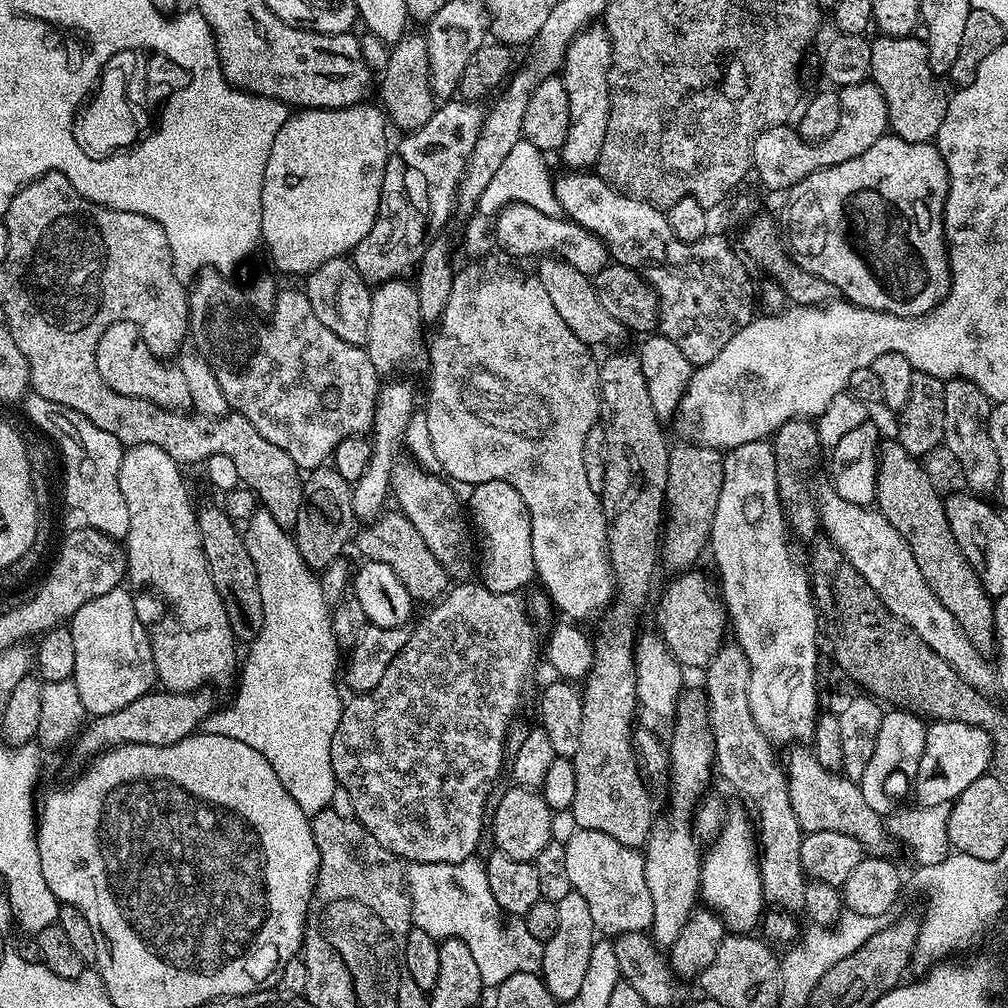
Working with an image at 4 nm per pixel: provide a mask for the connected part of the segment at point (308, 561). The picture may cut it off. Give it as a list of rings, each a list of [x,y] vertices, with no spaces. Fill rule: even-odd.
[[[331,465],[311,469],[303,479],[302,509],[294,527],[294,539],[305,564],[313,570],[323,570],[339,559],[347,542],[351,541],[356,523],[351,484]]]

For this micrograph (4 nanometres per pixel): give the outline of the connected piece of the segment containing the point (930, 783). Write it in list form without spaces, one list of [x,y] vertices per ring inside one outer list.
[[[953,720],[929,723],[926,727],[926,750],[922,754],[922,762],[918,762],[914,781],[915,803],[922,808],[951,804],[959,798],[962,790],[966,790],[966,786],[978,782],[978,778],[982,778],[993,764],[992,739],[986,730]]]

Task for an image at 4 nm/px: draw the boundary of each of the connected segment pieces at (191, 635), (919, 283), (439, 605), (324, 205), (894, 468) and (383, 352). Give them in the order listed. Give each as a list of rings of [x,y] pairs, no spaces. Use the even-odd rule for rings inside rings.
[[[134,444],[124,449],[118,470],[118,486],[122,490],[126,510],[130,510],[130,530],[126,537],[127,579],[136,584],[149,584],[154,591],[161,592],[165,602],[172,607],[172,613],[150,632],[159,687],[165,692],[198,692],[211,680],[220,684],[231,676],[233,679],[238,668],[238,641],[230,630],[224,600],[218,598],[218,590],[214,590],[210,566],[202,546],[202,534],[196,521],[197,509],[192,508],[192,500],[188,497],[188,488],[180,472],[183,472],[181,465],[176,464],[166,450],[158,450],[158,446]]]
[[[885,134],[866,154],[838,166],[821,168],[786,192],[786,244],[798,266],[826,278],[837,293],[859,308],[873,308],[892,316],[915,318],[934,310],[952,289],[948,246],[944,242],[944,203],[948,171],[935,143],[911,144]]]
[[[460,582],[449,587],[439,600],[431,605],[428,613],[420,620],[420,625],[409,631],[408,641],[398,650],[394,662],[386,666],[386,674],[382,674],[382,682],[374,686],[374,690],[353,695],[352,701],[343,705],[341,721],[334,731],[333,742],[330,745],[330,764],[336,775],[337,785],[348,795],[352,803],[351,815],[359,820],[362,827],[386,850],[390,850],[401,861],[411,863],[460,863],[477,855],[476,847],[480,844],[480,835],[486,832],[486,813],[490,808],[488,795],[500,776],[500,771],[506,768],[506,745],[508,733],[513,727],[512,719],[520,708],[520,695],[524,692],[524,683],[536,664],[538,644],[536,648],[536,632],[532,629],[533,617],[526,607],[526,600],[519,591],[512,593],[491,593],[479,582]]]
[[[365,102],[349,108],[306,108],[289,115],[282,130],[278,130],[278,138],[274,138],[274,146],[270,146],[270,158],[266,162],[266,174],[262,182],[262,222],[260,223],[263,247],[268,247],[268,256],[277,269],[272,268],[277,273],[289,272],[292,276],[300,276],[299,278],[307,277],[309,272],[318,270],[318,266],[322,266],[322,262],[330,262],[330,258],[348,256],[352,249],[358,246],[358,242],[362,242],[362,238],[366,238],[366,234],[370,234],[370,226],[374,226],[376,211],[380,208],[384,171],[390,155],[390,140],[388,144],[388,132],[384,129],[386,113],[383,107],[373,104]]]
[[[885,439],[876,461],[875,507],[884,515],[886,522],[906,538],[910,554],[914,554],[914,562],[918,562],[918,570],[922,570],[922,578],[926,578],[926,586],[934,590],[938,602],[958,618],[958,626],[962,626],[972,645],[979,652],[987,653],[993,647],[996,634],[996,605],[980,581],[980,573],[973,570],[966,554],[962,554],[954,538],[954,530],[950,530],[944,500],[936,493],[927,470],[920,464],[923,463],[911,456],[899,440]]]
[[[401,278],[398,280],[388,280],[384,284],[377,284],[372,288],[372,301],[370,302],[370,334],[368,335],[368,343],[366,345],[368,353],[370,354],[370,362],[374,362],[377,373],[385,374],[384,372],[392,372],[388,374],[396,374],[399,368],[408,368],[411,364],[421,363],[422,357],[426,352],[426,336],[424,340],[424,331],[426,331],[426,325],[423,320],[420,319],[420,303],[418,302],[418,294],[416,293],[415,283],[409,282],[407,279]]]

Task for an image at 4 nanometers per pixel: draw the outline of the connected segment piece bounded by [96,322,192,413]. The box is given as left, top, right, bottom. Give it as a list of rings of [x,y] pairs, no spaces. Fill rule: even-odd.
[[[114,322],[114,326],[106,326],[106,330],[98,342],[96,365],[98,374],[102,374],[102,382],[106,382],[107,386],[110,386],[110,390],[114,390],[118,394],[139,396],[140,399],[149,400],[152,404],[157,404],[158,407],[171,412],[187,413],[192,408],[190,389],[180,367],[167,359],[154,355],[150,346],[146,344],[146,338],[142,338],[142,330],[138,326],[134,326],[134,322]]]

